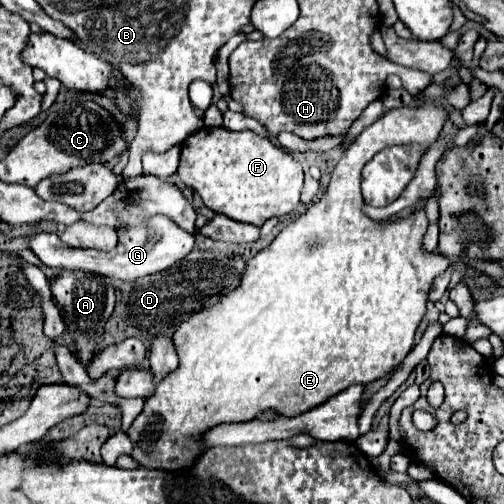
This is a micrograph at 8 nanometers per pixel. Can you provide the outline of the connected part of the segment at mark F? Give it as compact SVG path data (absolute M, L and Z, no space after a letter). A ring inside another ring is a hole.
M221 126L197 130L193 136L189 136L189 140L183 142L177 174L185 186L193 188L193 192L201 196L203 204L209 210L253 226L263 226L273 216L283 218L287 214L293 214L301 204L301 188L303 188L301 164L289 152L275 146L269 138L261 138L253 132L231 132Z

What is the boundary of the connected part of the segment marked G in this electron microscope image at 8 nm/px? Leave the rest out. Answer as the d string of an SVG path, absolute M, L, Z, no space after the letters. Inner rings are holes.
M157 216L149 218L141 228L123 228L119 230L119 244L113 252L93 252L93 250L77 250L69 248L59 240L57 234L37 234L31 242L31 250L39 256L43 264L53 268L57 274L63 270L83 270L97 272L101 276L109 276L115 280L137 280L141 276L149 276L169 268L171 264L183 260L195 246L195 236L173 224L169 218L161 216L161 224L157 224ZM149 234L155 234L155 240Z

